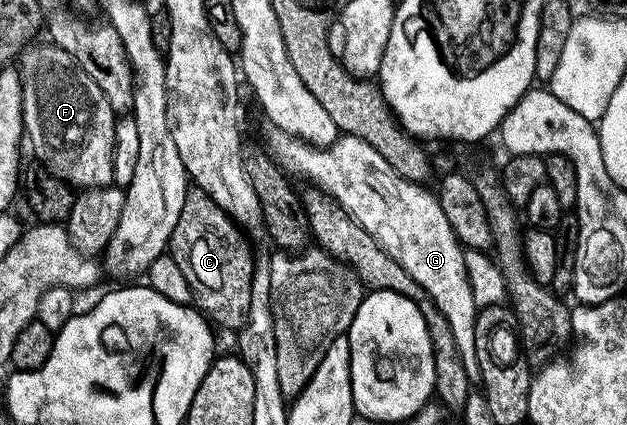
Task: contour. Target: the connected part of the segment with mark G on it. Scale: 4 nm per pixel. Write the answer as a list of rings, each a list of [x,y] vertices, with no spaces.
[[[274,126],[269,130],[265,139],[268,151],[283,171],[292,177],[304,177],[318,191],[327,193],[410,274],[413,282],[427,291],[437,310],[445,314],[449,330],[453,330],[465,370],[472,378],[478,377],[475,349],[477,305],[465,270],[465,249],[453,234],[449,218],[445,218],[445,210],[439,205],[438,195],[432,189],[430,192],[430,187],[401,178],[401,174],[397,174],[397,170],[393,170],[393,166],[369,146],[369,142],[356,136],[343,134],[327,148],[315,148],[288,131]]]

